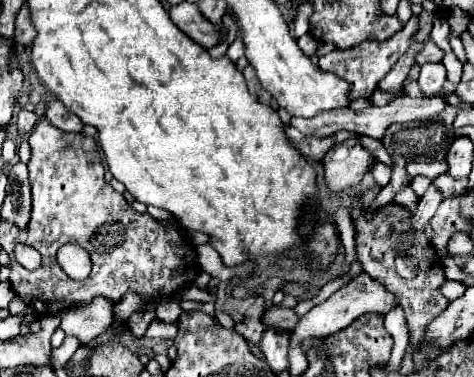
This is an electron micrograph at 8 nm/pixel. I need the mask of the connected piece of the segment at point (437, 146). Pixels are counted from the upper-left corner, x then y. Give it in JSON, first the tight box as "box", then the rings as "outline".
{"box":[370,104,458,208],"outline":[[[448,104],[446,110],[440,116],[432,118],[430,122],[412,122],[412,124],[404,124],[404,126],[396,124],[396,126],[390,126],[386,130],[386,136],[382,138],[382,144],[392,158],[392,180],[386,188],[382,188],[382,192],[378,194],[378,198],[374,200],[374,204],[370,208],[380,208],[380,206],[392,202],[394,194],[400,192],[402,188],[406,188],[412,182],[412,176],[404,168],[408,162],[440,162],[440,160],[446,158],[446,152],[456,138],[454,126],[452,126],[452,122],[456,118],[456,112],[458,112],[458,108]]]}

